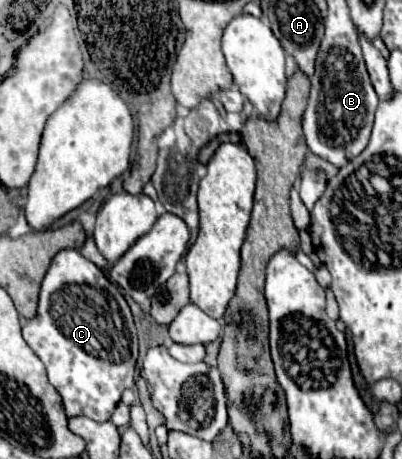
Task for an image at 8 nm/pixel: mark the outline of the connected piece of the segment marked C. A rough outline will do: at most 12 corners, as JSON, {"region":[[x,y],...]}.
{"region":[[59,251],[23,339],[67,417],[109,421],[135,389],[119,287]]}

